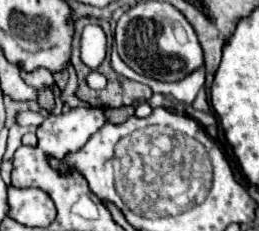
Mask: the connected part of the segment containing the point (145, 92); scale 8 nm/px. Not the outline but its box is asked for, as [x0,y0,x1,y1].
[73,20,153,108]

